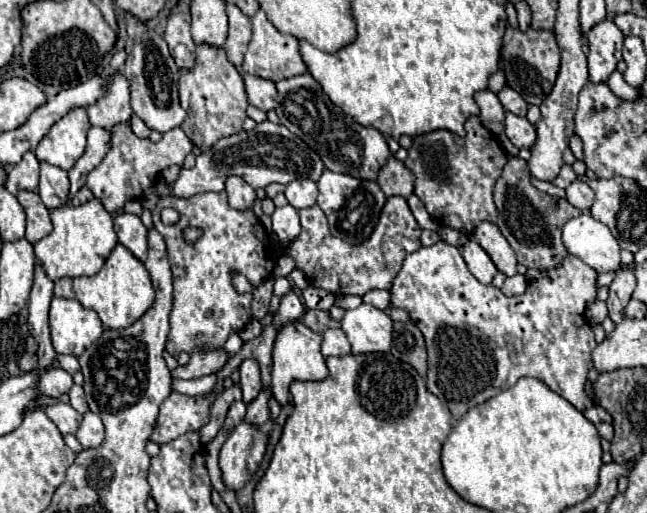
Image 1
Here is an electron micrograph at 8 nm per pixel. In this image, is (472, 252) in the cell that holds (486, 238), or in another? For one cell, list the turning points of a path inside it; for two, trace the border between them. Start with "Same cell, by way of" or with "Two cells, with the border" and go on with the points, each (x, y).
Two cells, with the border (470, 236), (489, 254), (498, 272)

